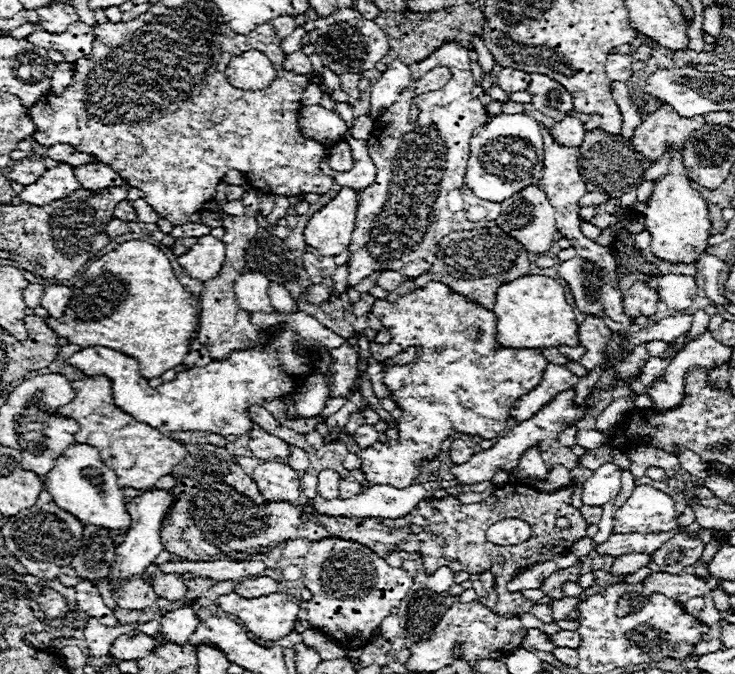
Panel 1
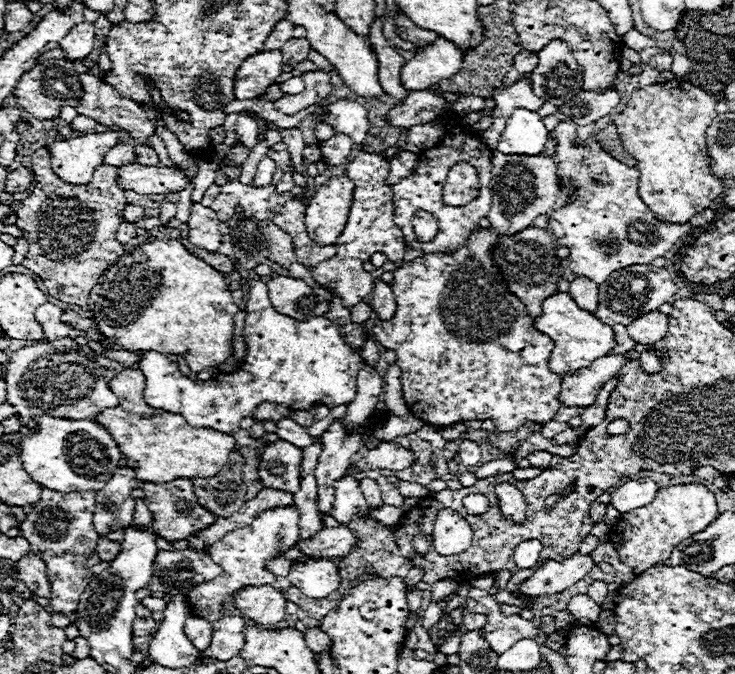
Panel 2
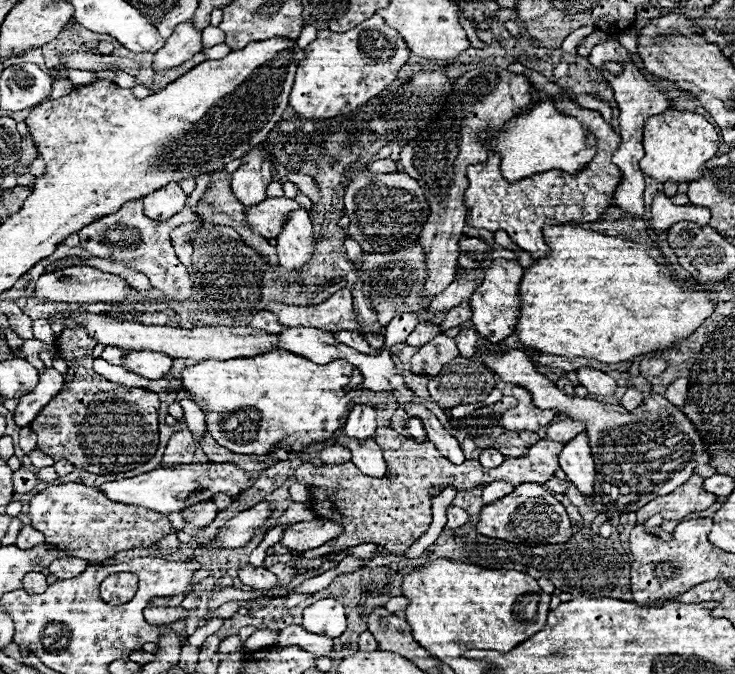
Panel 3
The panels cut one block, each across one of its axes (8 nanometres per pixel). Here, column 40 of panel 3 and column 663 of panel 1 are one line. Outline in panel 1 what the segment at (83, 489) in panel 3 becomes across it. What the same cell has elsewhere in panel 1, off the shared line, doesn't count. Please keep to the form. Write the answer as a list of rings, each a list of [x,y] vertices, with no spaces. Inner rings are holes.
[[[648,484],[636,486],[626,504],[614,514],[614,532],[618,534],[660,534],[676,528],[680,528],[676,502]]]

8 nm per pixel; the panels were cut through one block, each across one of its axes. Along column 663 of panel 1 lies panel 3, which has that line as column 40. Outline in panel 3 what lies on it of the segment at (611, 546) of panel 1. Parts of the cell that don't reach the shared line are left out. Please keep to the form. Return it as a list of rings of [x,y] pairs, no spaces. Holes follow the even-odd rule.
[[[24,526],[18,534],[16,546],[20,546],[22,550],[28,550],[32,546],[40,546],[40,542],[44,542],[44,534],[40,534],[38,530],[34,530],[32,526]]]

